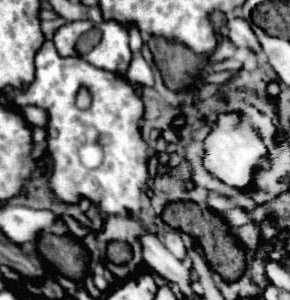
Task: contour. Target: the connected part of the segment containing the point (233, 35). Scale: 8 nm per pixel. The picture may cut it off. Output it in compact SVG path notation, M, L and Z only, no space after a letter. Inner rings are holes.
M230 18L228 20L228 32L230 32L230 40L238 48L246 48L246 50L252 50L256 54L262 52L260 42L256 40L256 34L252 32L250 24L244 18Z

